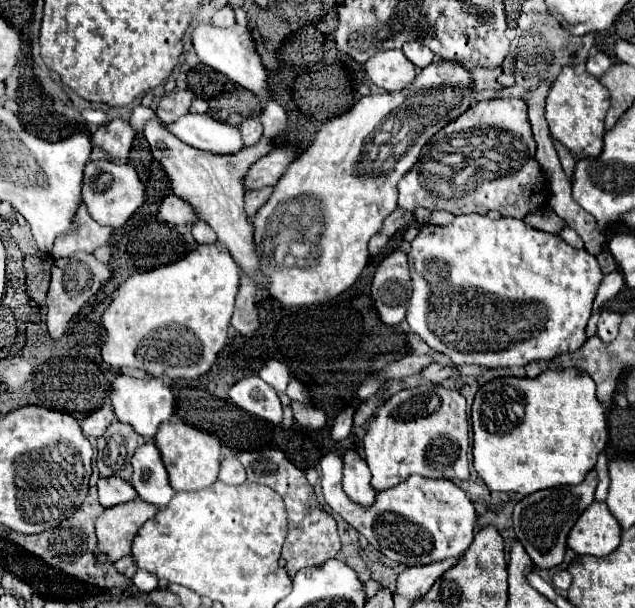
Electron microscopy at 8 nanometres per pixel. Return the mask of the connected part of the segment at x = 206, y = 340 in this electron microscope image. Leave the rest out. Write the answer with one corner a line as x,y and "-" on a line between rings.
199,245
189,251
183,261
157,267
153,271
131,275
115,293
111,305
103,313
107,337
101,357
111,367
137,367
157,377
199,377
211,369
215,357
225,347
233,303
239,291
239,267
221,245

